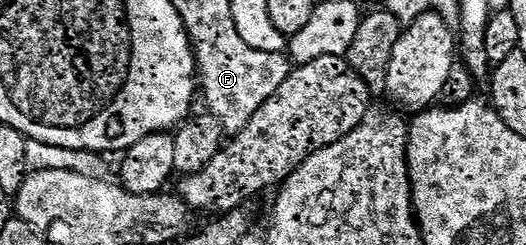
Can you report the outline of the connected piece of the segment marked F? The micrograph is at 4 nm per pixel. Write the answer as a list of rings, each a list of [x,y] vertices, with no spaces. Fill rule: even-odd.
[[[244,43],[235,57],[211,57],[207,65],[197,65],[197,81],[203,84],[203,97],[207,100],[210,116],[216,117],[224,134],[239,133],[257,115],[257,111],[273,95],[273,87],[281,87],[291,73],[292,62],[283,53],[257,51]]]

